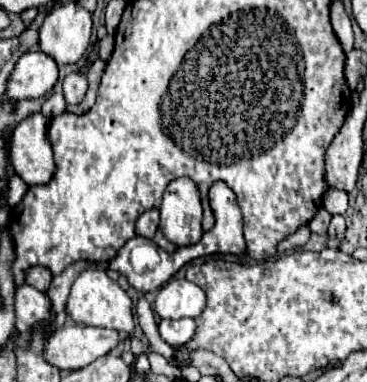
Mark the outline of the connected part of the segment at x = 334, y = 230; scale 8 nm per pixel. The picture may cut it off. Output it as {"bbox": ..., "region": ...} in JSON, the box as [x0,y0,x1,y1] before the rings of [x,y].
{"bbox":[327,215,347,237],"region":[[[335,215],[333,221],[330,221],[327,233],[331,237],[335,237],[343,234],[346,229],[347,225],[344,217],[341,217],[341,215]]]}

